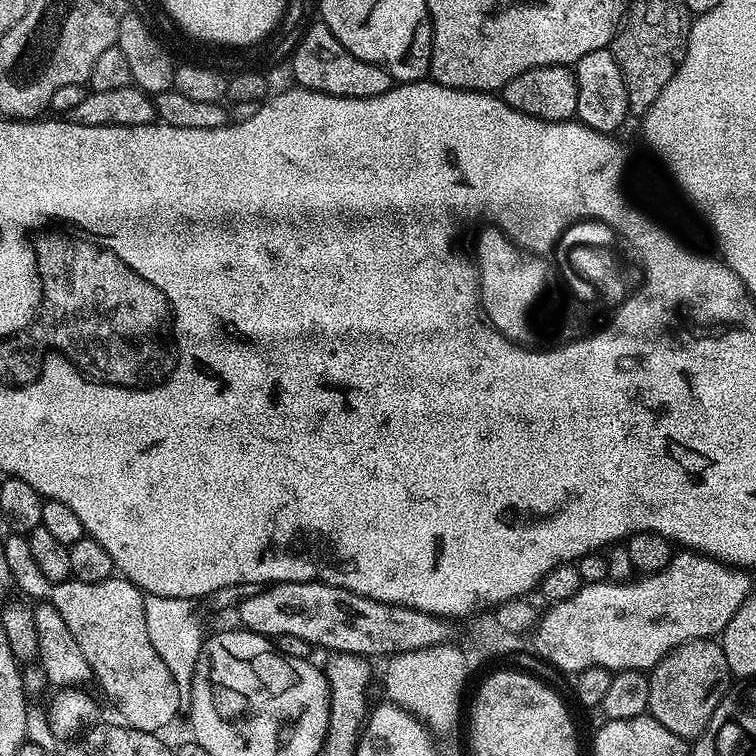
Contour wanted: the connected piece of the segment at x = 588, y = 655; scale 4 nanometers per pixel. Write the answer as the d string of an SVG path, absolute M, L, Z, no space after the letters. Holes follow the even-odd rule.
M680 550L667 568L641 575L640 581L584 584L574 598L553 604L547 609L548 613L543 613L538 624L540 652L567 674L581 672L590 665L600 665L613 673L626 668L651 670L671 648L677 648L682 642L719 637L748 596L748 576L747 571L721 564L709 556ZM672 590L678 592L672 594ZM684 590L688 590L686 602ZM696 602L702 610L708 610L702 612L706 616L672 616L672 610L686 610L684 606L696 610Z

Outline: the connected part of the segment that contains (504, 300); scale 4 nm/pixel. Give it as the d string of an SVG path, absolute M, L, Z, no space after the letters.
M488 226L483 230L474 251L480 273L481 307L496 329L509 340L518 342L527 333L531 305L537 302L549 283L548 266L541 255L516 244L500 228Z

